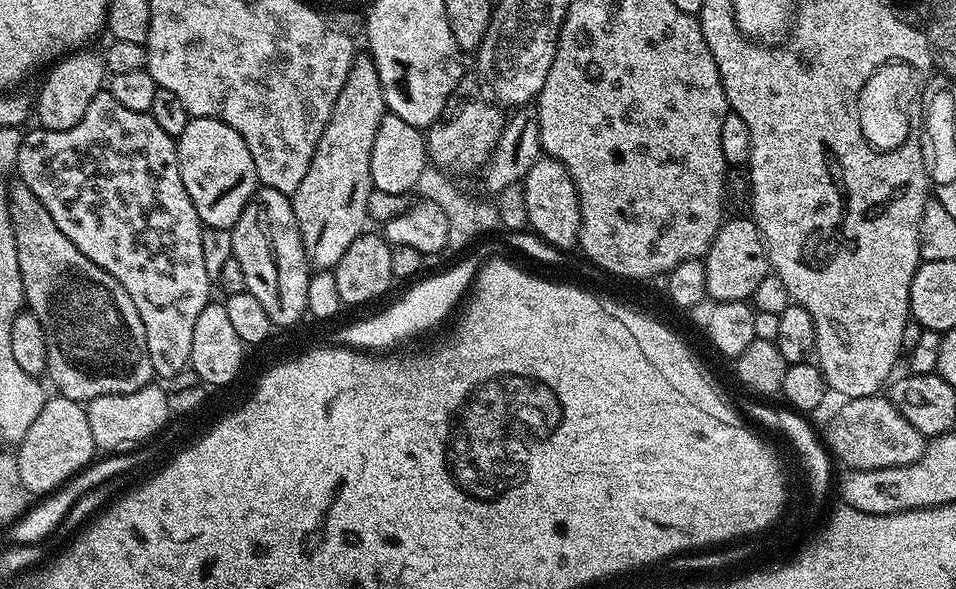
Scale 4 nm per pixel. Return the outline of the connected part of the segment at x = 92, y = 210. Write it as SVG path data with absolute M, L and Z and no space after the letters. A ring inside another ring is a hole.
M106 90L98 93L90 102L90 106L86 106L86 114L82 114L82 122L78 122L78 126L70 126L70 130L58 130L57 132L39 126L33 127L33 129L29 136L23 137L16 155L14 172L15 175L20 175L17 176L19 183L30 186L34 198L38 198L38 202L42 202L42 206L46 206L46 210L50 210L50 218L54 218L58 230L62 230L62 234L66 234L66 238L70 238L70 242L74 242L74 246L78 246L78 250L82 250L82 254L86 254L86 258L90 258L98 266L102 266L104 271L118 281L122 290L126 290L126 294L130 294L130 302L134 302L134 306L138 310L138 318L142 318L153 373L159 379L161 376L161 381L171 380L172 377L189 367L190 346L194 346L194 326L198 322L198 314L202 314L204 307L210 303L211 296L208 295L211 294L212 288L214 292L213 277L206 274L206 265L202 259L204 228L198 218L198 210L194 210L194 202L190 202L190 194L186 194L186 186L182 186L176 140L168 136L166 130L162 130L162 126L158 126L158 122L154 122L152 115L138 110L126 110L126 106L122 106L122 102L118 102L118 98L114 98Z

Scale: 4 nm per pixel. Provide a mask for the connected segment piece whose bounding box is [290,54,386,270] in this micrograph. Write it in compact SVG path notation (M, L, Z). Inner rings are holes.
M363 55L353 59L350 74L346 74L346 86L342 86L338 102L334 102L332 121L312 155L310 170L306 170L306 178L290 196L305 257L316 270L335 269L350 242L365 231L368 220L366 202L374 190L370 150L374 150L374 138L386 109L376 61L371 55Z

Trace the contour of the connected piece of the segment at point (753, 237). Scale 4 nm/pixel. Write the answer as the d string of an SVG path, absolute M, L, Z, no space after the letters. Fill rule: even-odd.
M728 218L723 221L712 245L702 257L704 261L704 291L712 302L747 301L758 290L762 278L770 274L768 249L751 218Z

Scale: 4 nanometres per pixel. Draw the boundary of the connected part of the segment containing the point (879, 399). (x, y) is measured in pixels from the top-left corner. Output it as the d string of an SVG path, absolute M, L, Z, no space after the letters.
M887 395L863 396L848 400L836 412L836 417L822 430L822 441L837 465L845 464L845 469L882 470L894 466L906 466L919 460L924 452L926 438L892 405Z

